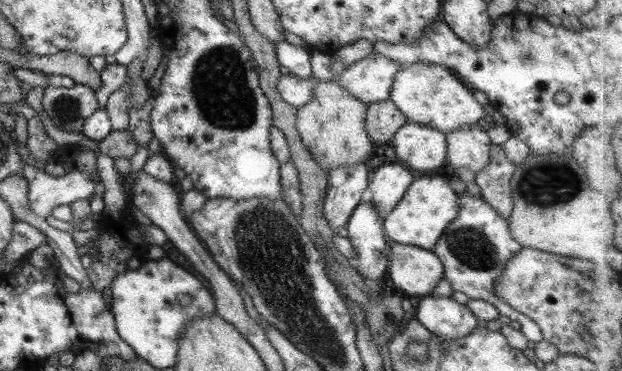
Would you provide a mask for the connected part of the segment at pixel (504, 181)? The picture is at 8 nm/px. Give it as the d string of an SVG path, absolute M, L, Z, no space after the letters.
M492 145L490 162L486 168L475 173L475 182L481 190L483 199L505 219L513 207L510 183L517 166L508 162L502 145Z

